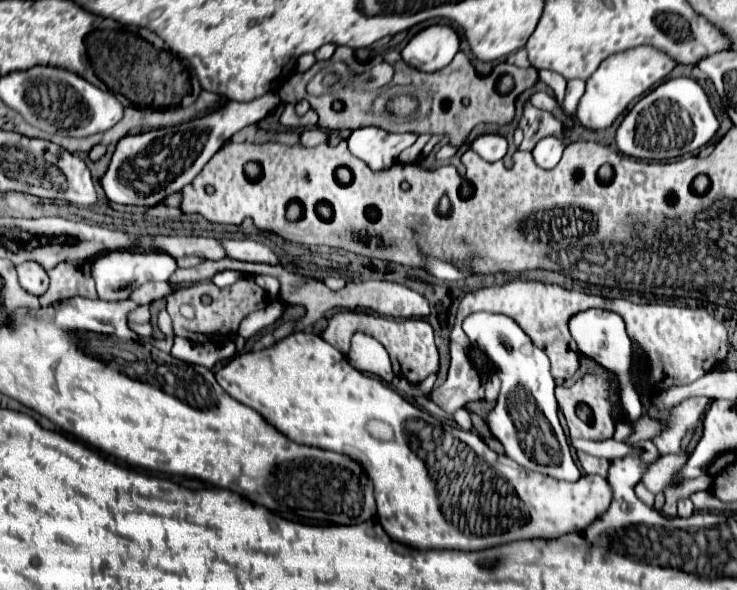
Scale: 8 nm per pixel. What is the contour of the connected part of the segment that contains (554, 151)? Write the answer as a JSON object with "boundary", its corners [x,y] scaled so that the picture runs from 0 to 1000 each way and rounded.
{"boundary":[[[745,229],[745,232],[734,236],[734,239],[723,249],[720,259],[723,259],[726,276],[729,276],[734,286],[750,286],[750,283],[758,276],[767,249],[769,249],[769,246],[767,246],[761,236],[756,236],[753,229]]]}

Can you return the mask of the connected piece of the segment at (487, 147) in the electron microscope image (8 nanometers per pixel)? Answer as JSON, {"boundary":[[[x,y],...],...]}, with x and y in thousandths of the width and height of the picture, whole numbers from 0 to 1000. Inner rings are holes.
{"boundary":[[[658,225],[658,229],[650,229],[642,242],[639,242],[639,253],[645,259],[650,259],[658,273],[677,273],[688,263],[688,253],[691,253],[691,239],[682,232],[682,229],[674,229],[674,225]]]}

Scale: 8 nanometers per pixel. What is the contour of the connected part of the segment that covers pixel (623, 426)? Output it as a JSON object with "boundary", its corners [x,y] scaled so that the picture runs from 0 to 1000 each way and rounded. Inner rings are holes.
{"boundary":[[[840,714],[840,717],[837,717],[837,727],[834,727],[832,744],[834,744],[834,747],[848,751],[856,737],[859,737],[859,717],[853,717],[853,714]]]}

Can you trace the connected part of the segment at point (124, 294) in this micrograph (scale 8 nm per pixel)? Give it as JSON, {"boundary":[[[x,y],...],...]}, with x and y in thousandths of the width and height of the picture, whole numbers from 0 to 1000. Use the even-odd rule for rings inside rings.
{"boundary":[[[145,425],[123,442],[123,466],[132,486],[134,507],[159,510],[172,507],[175,497],[199,476],[229,476],[240,446],[227,429],[199,429],[199,425]]]}

